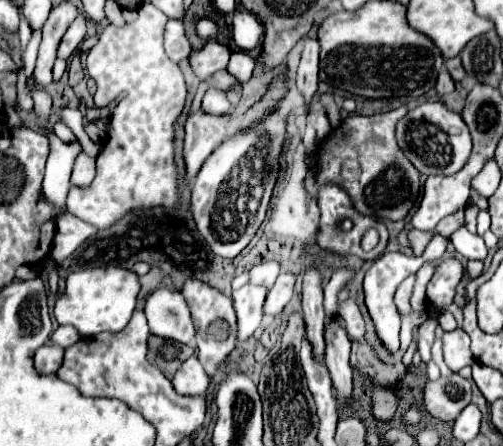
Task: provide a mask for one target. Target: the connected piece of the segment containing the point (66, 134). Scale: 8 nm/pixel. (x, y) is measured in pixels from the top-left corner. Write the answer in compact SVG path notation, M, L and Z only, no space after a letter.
M55 121L53 127L51 127L51 131L53 131L63 143L75 143L75 141L77 141L77 137L73 135L73 131L71 131L63 121Z

